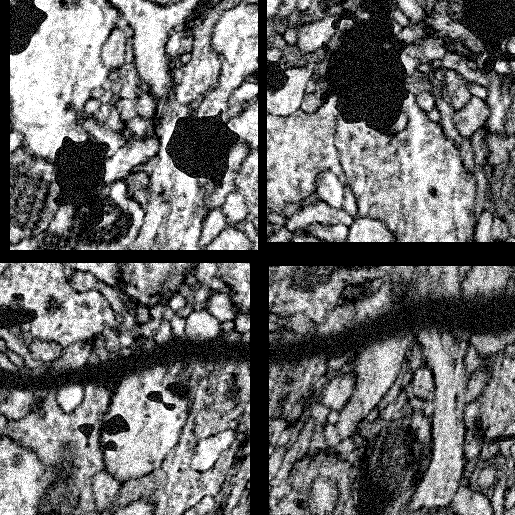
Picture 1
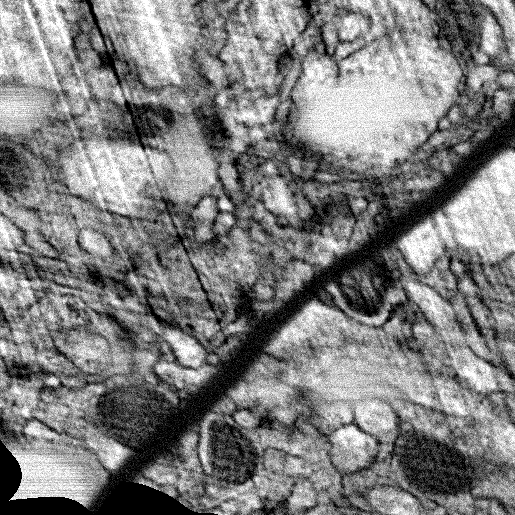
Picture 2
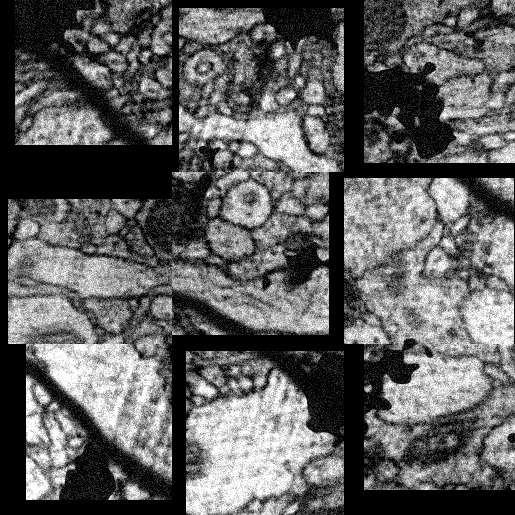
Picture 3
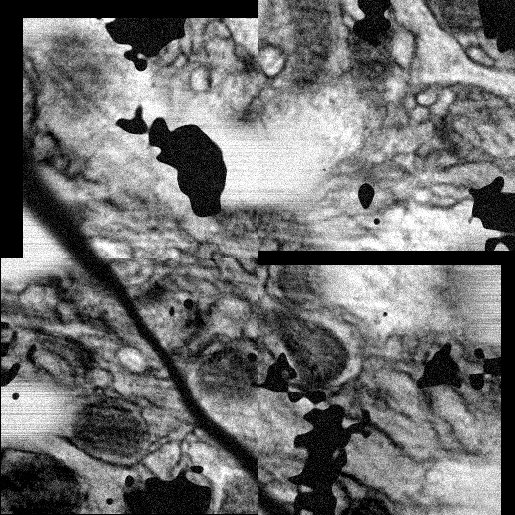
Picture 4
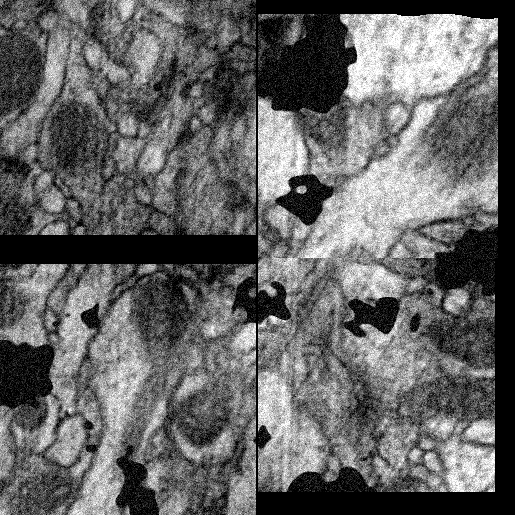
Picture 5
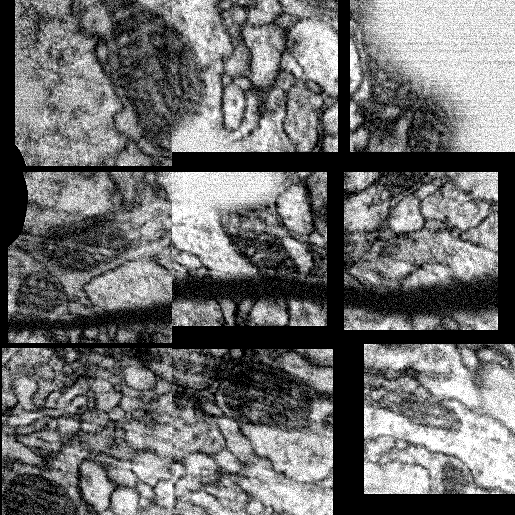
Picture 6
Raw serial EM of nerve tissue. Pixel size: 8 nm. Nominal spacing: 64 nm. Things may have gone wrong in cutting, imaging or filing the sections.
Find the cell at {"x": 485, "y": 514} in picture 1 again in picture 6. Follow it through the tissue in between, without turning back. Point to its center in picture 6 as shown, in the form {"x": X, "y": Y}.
{"x": 96, "y": 488}

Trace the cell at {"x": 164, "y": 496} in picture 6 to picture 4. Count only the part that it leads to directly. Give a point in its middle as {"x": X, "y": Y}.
{"x": 171, "y": 453}

